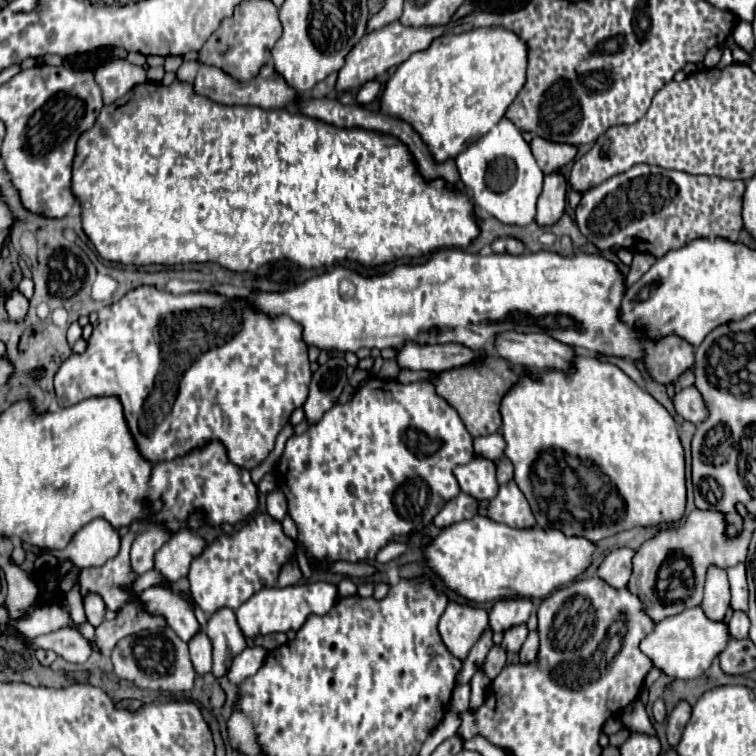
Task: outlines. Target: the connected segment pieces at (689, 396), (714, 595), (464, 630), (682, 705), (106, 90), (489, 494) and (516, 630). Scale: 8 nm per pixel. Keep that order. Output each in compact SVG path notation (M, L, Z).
M695 386L675 392L673 406L679 416L683 416L685 420L691 420L695 424L699 424L707 416L707 410L703 406L703 398L699 398L699 392L695 390Z
M711 566L707 572L705 594L703 594L703 612L709 620L721 622L729 610L729 582L727 572L723 568Z
M449 602L439 620L439 636L447 650L459 660L467 658L471 646L487 628L489 620L485 610L461 606L457 602Z
M679 702L667 718L667 740L675 748L683 736L683 728L691 718L691 706L687 702Z
M113 60L95 70L95 82L99 84L99 88L103 92L105 104L113 104L123 94L127 94L127 90L131 90L131 86L145 82L145 80L147 80L145 70L127 60Z
M475 456L469 464L457 466L453 470L461 490L475 500L491 500L497 494L497 480L495 480L495 462Z
M521 624L521 626L513 626L505 632L505 638L501 642L501 646L507 650L507 652L519 652L519 648L523 646L527 638L527 626Z

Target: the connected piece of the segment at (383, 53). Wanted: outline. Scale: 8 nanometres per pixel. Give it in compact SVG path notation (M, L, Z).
M391 22L379 30L367 32L345 56L345 64L337 72L335 90L345 92L345 90L361 88L365 82L387 72L391 66L399 66L401 62L405 62L413 52L425 50L431 44L431 40L435 40L443 32L445 28L411 28L411 26L403 26L401 22Z

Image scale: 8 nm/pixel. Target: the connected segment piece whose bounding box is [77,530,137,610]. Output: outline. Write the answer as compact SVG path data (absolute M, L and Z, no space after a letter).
M129 530L123 540L121 540L121 550L119 554L109 560L107 564L99 566L99 568L85 568L85 570L77 570L79 572L79 584L81 584L81 594L87 592L97 592L103 596L105 604L109 610L119 610L123 608L129 600L137 598L135 594L121 590L119 586L131 584L137 574L131 574L131 566L129 566L129 546L133 542L133 532Z

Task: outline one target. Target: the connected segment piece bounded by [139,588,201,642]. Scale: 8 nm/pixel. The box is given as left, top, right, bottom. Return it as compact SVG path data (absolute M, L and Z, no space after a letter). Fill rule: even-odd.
M147 588L139 596L149 612L157 612L167 618L167 624L175 630L175 634L183 640L189 642L199 630L199 622L193 614L193 610L187 606L183 598L173 594L167 588Z

